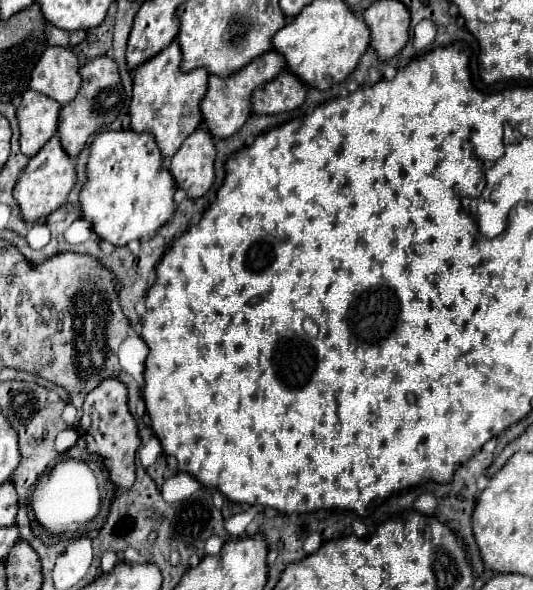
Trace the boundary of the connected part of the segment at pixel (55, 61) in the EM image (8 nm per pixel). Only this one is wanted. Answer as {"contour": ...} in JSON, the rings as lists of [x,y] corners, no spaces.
{"contour":[[[47,47],[39,65],[31,71],[29,87],[67,105],[79,91],[79,61],[67,47]]]}

